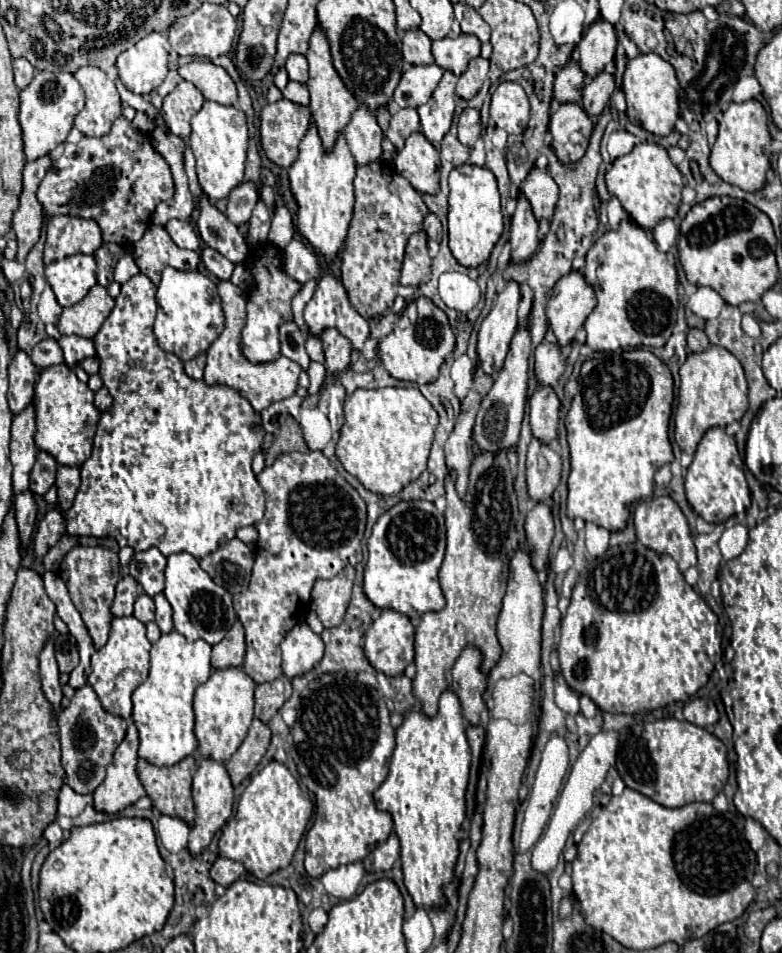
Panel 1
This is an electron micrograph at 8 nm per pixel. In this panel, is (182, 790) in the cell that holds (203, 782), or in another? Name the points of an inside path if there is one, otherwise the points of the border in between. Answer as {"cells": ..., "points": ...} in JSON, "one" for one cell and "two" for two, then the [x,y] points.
{"cells":"two","points":[[191,828],[193,828],[196,818],[196,810],[192,795],[192,785],[193,774],[197,769],[198,759]]}

